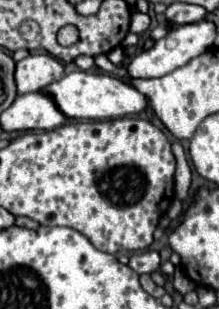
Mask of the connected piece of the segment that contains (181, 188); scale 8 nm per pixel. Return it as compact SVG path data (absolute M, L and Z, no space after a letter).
M174 141L171 144L172 152L176 159L176 171L174 175L174 195L181 201L186 201L189 196L192 180L191 169L187 163L184 149L180 142Z

